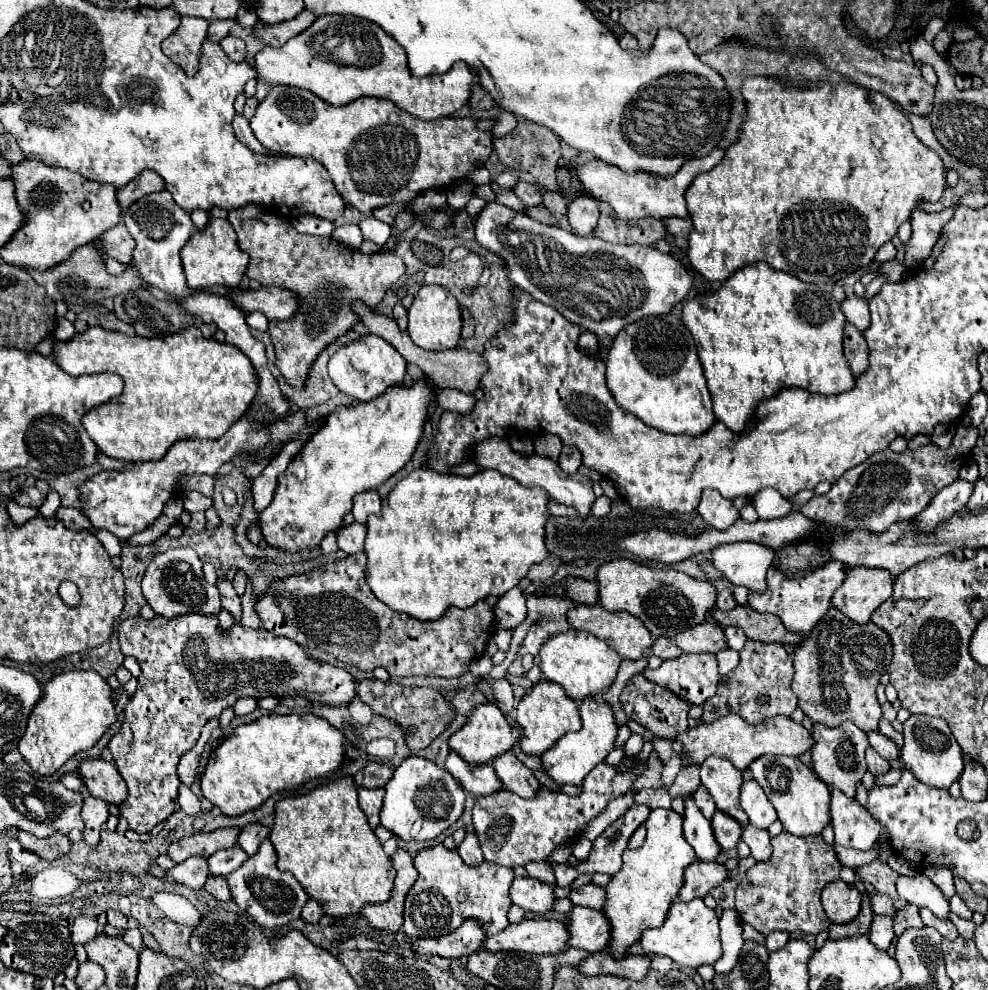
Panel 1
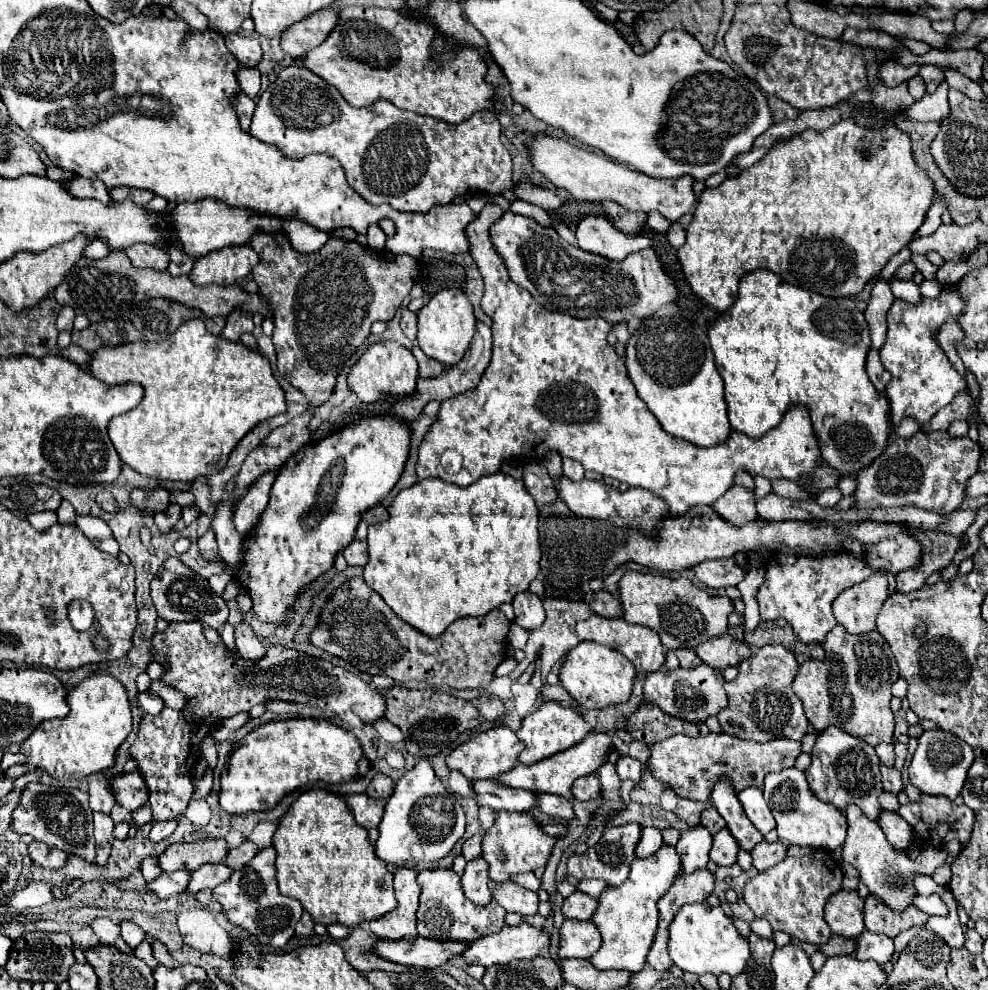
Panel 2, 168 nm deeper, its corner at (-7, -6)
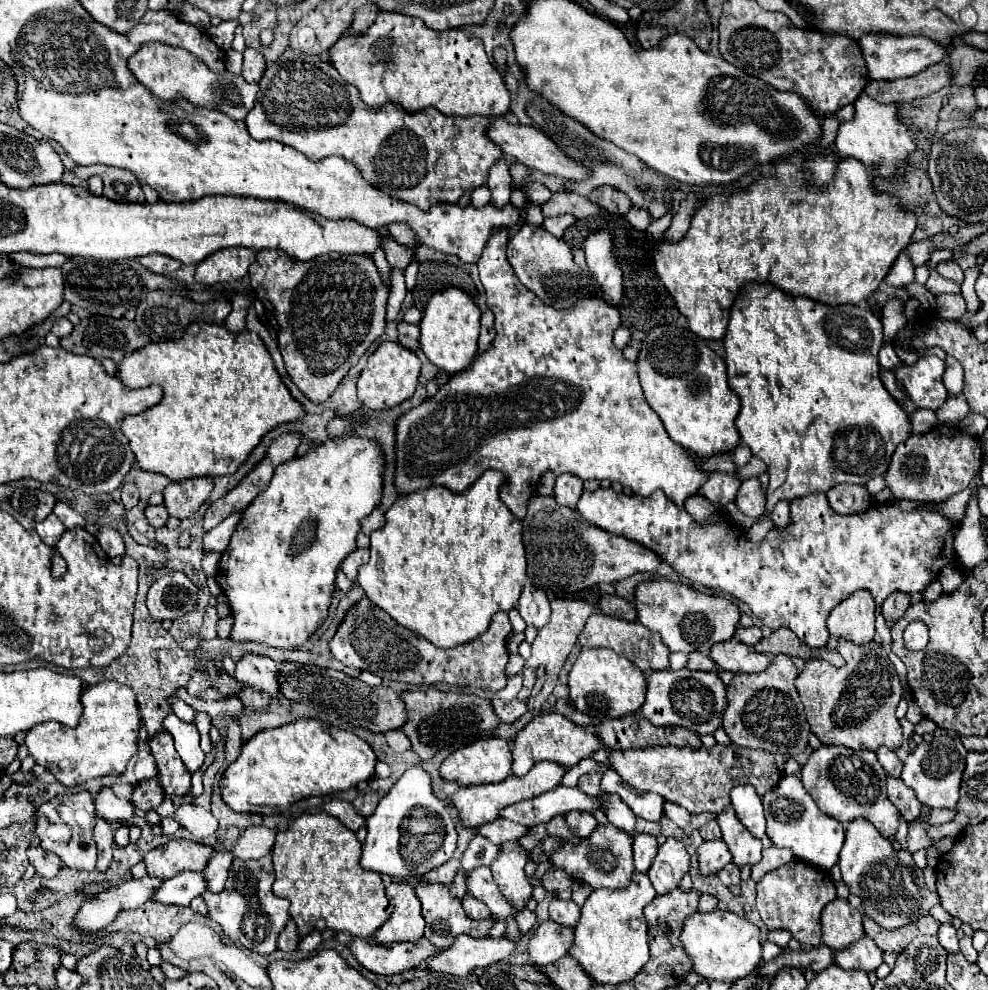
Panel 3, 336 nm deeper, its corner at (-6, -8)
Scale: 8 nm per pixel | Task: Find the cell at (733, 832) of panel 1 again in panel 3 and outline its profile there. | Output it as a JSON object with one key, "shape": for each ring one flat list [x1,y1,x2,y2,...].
{"shape":[[718,838,718,840,704,842,698,848,698,862,700,862,702,874,716,874,726,864,732,862,732,856,730,856,730,850,726,848,726,842]]}

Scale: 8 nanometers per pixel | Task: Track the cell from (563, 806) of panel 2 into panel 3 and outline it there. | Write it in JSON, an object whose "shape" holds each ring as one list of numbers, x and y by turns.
{"shape":[[572,810,568,814,564,814,570,830,580,836,580,838,588,838,592,834,592,830,598,826,598,822,594,820,594,816,590,812,578,812,578,810]]}

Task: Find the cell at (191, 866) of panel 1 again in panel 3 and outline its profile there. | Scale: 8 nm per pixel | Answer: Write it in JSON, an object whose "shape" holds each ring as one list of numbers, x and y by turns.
{"shape":[[144,876,140,880,128,880,116,888,110,888,102,894,96,894,94,900,84,902,80,912,76,914,76,926,84,932,100,932,104,930,118,912,132,910,148,902,154,892,162,886,162,878]]}

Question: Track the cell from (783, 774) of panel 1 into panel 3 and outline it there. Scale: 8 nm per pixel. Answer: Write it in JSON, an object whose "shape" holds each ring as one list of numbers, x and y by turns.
{"shape":[[782,776,778,784,762,796,762,804,768,820,766,834,778,848,790,848,796,858,806,860,816,868,830,870,838,862,844,844,844,826,816,808,816,802,804,790,798,776]]}

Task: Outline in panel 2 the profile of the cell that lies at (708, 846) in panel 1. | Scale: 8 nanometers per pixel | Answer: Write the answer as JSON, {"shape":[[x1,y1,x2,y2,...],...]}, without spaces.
{"shape":[[703,826,689,828,681,834,679,842,675,844,675,850,677,850,677,854,681,858,681,866,683,866,683,872,679,872,679,876,705,868,705,864,709,862,711,842,713,842,713,836]]}

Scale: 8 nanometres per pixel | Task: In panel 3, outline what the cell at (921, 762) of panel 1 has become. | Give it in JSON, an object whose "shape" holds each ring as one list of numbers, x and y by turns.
{"shape":[[948,734,936,736,930,742,918,744,916,750,910,752,910,756,904,760,900,778,908,788,916,792,916,798,922,804,928,804,930,808,954,808,958,802,958,788,964,772,966,754,968,752,958,736,948,736]]}

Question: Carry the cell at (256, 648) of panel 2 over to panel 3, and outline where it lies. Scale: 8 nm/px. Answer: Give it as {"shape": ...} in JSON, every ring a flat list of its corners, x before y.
{"shape":[[260,654,242,656,236,664,234,676,246,686,258,688,270,696,278,696,278,680,276,680,278,666,268,656,260,656]]}

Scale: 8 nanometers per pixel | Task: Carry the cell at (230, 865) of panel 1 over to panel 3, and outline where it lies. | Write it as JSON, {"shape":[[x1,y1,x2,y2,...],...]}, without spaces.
{"shape":[[182,872,174,878,164,880,158,894,154,894,156,902,162,904,176,904,176,906,190,906,192,898,204,894,208,890,208,882,202,872]]}

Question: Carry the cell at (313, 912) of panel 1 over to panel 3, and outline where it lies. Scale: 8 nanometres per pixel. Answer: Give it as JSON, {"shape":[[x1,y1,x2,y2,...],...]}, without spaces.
{"shape":[[292,920,286,924,286,928,282,930,282,936,278,936,278,948,284,952,294,952,298,950,298,944,302,942,302,936,298,932,298,926,292,924]]}

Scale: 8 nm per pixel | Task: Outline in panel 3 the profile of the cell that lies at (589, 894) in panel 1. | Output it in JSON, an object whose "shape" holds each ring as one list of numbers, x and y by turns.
{"shape":[[554,898,550,904,550,920,566,926,576,926,580,920,580,906,574,900]]}

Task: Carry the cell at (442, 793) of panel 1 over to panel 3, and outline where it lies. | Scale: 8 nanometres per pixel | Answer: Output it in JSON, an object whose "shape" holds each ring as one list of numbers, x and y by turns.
{"shape":[[414,766,402,774,392,790,380,800,378,808,368,818,366,828,368,836,360,858,362,868,394,878,412,874,422,876,428,870,448,862,456,850,458,834,450,806,434,794,432,778,420,766]]}

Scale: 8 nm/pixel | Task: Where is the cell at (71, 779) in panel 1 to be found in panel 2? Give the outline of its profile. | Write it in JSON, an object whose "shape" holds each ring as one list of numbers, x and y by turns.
{"shape":[[91,780,89,782,89,806,93,812,105,812,111,814,113,806,115,806,115,798,113,798,113,790,109,786,109,782,101,782,101,780]]}

